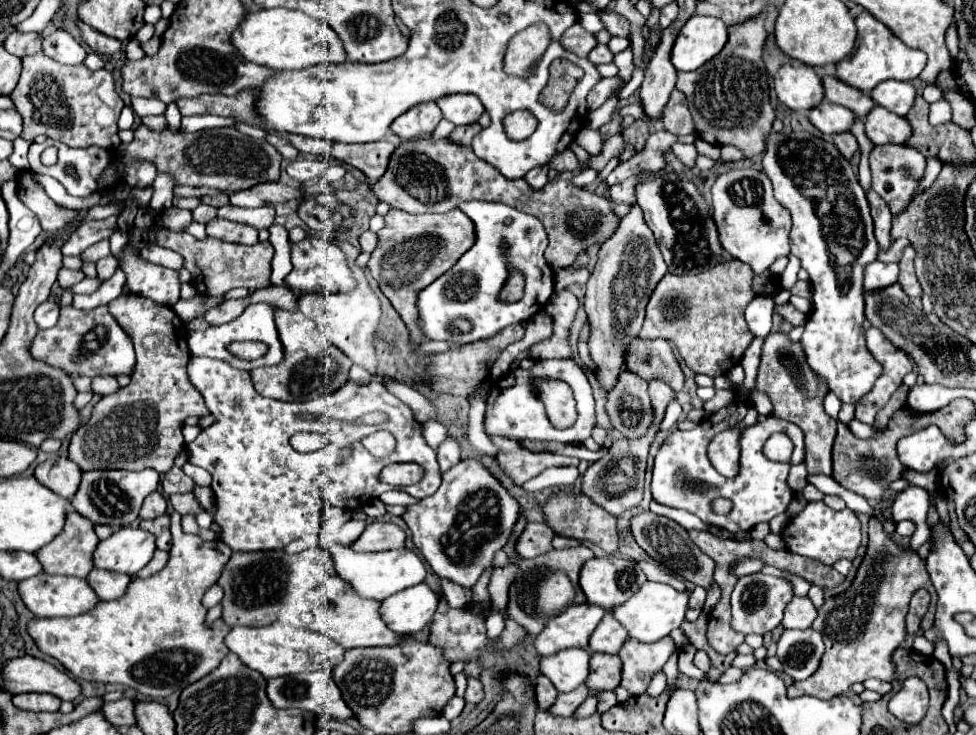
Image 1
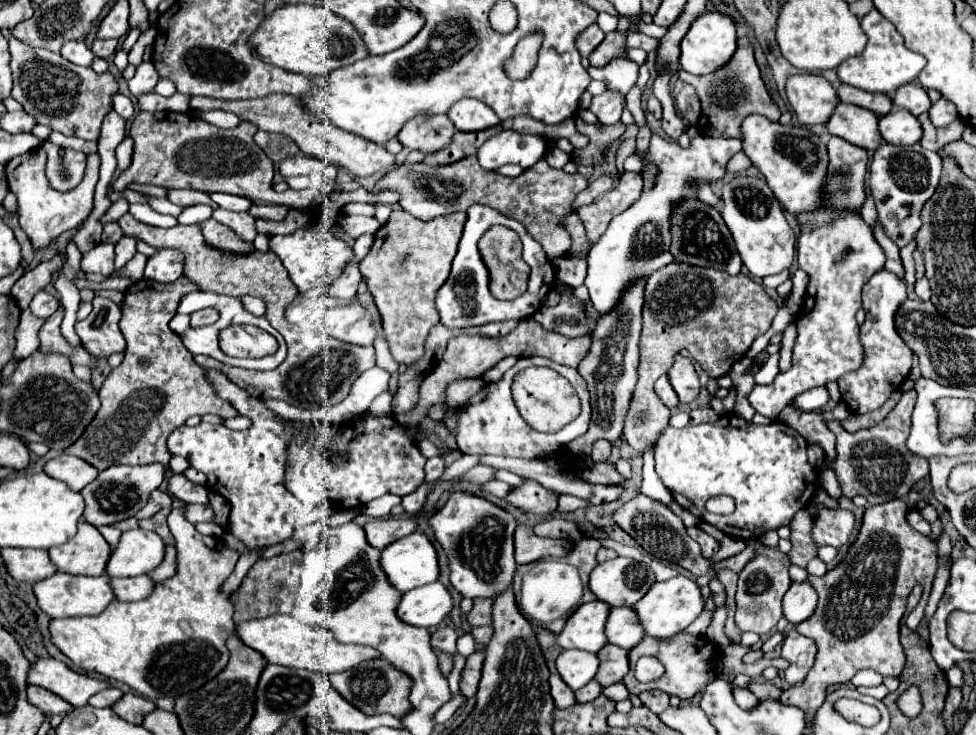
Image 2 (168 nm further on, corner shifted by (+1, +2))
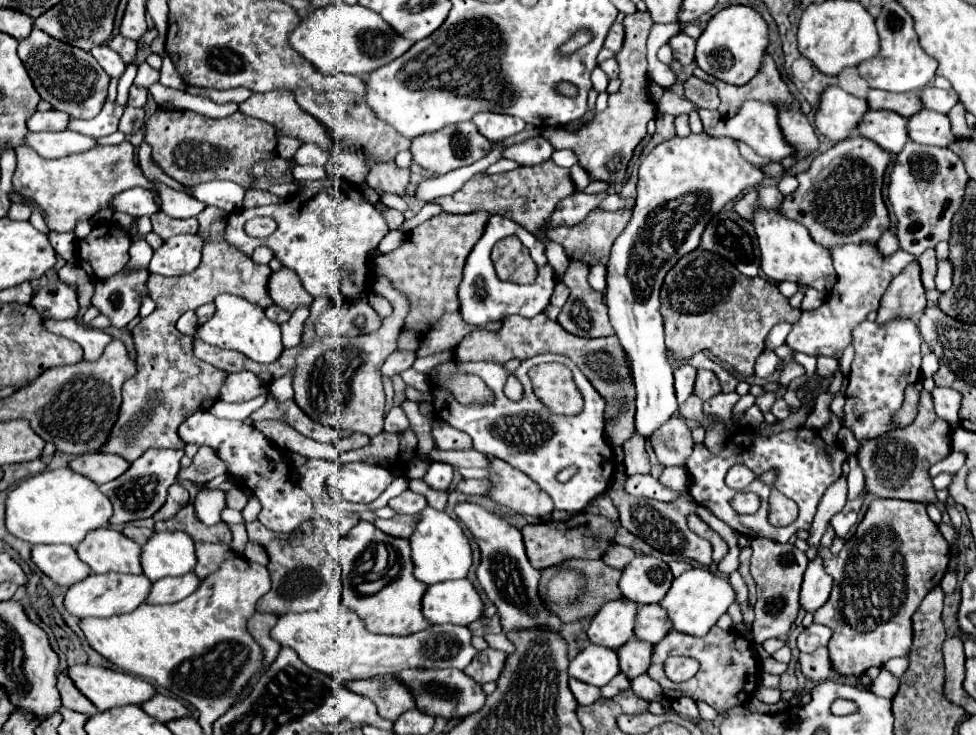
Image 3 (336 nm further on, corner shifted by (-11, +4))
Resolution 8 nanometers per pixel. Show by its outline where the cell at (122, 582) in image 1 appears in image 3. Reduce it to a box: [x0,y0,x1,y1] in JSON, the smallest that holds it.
[148,573,200,603]

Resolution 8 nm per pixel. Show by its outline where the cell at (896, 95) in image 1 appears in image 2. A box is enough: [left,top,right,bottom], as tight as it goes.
[892,83,930,115]

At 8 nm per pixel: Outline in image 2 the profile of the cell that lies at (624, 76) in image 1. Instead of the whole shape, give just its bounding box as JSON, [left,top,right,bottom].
[588,57,638,95]

